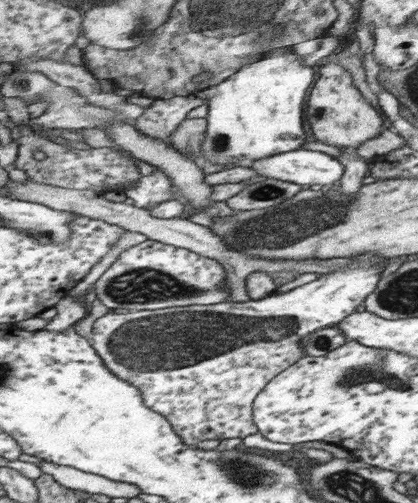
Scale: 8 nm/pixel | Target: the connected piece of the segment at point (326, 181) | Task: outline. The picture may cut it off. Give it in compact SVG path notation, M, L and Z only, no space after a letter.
M302 148L263 158L250 165L258 175L316 188L330 187L335 181L341 181L345 173L345 166L338 158Z

